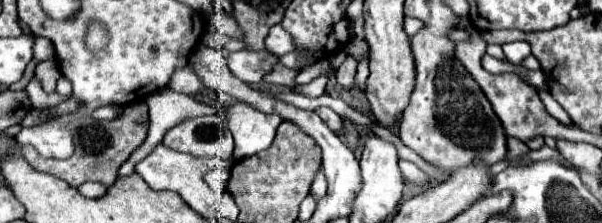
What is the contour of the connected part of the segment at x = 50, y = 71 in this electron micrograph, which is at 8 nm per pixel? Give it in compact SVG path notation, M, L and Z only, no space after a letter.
M48 59L48 61L42 61L36 65L34 69L34 77L42 83L42 89L46 93L54 93L58 77L60 77L60 71L58 71L58 63L54 59Z

